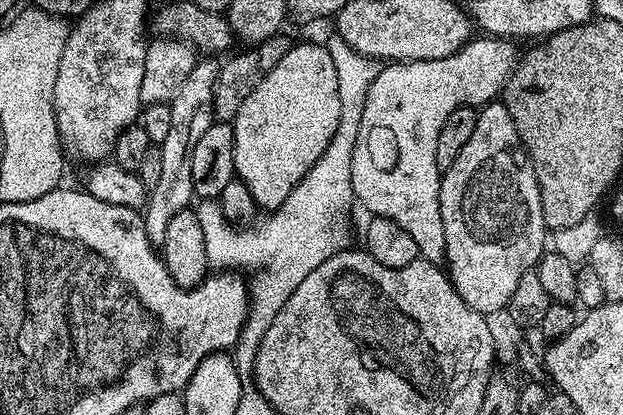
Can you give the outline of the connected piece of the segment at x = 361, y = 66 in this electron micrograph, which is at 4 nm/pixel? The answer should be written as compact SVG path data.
M332 35L329 41L326 41L326 47L330 51L330 59L334 59L334 71L338 71L338 103L342 103L342 115L338 123L338 131L334 131L334 139L330 139L330 143L326 147L326 151L318 159L318 163L314 163L314 167L310 167L310 171L306 171L306 175L294 187L294 191L290 191L290 195L286 198L278 208L271 210L267 214L268 217L257 220L251 227L233 227L228 220L222 215L220 210L219 200L204 199L195 206L196 214L198 215L198 223L202 227L202 235L206 239L206 259L208 260L209 270L212 271L245 271L244 269L260 269L253 275L252 281L250 277L250 308L248 310L248 318L244 320L244 326L240 332L240 338L234 346L234 360L236 364L237 374L244 383L252 381L252 364L256 358L256 348L260 346L260 340L266 335L266 331L270 327L270 323L274 319L274 315L282 307L282 303L286 303L286 299L290 299L290 295L294 295L294 287L298 287L298 283L302 283L302 279L306 279L306 275L310 275L310 271L314 271L314 267L318 267L318 263L326 263L326 259L330 259L330 255L339 253L341 249L349 244L348 241L348 212L354 206L354 198L352 196L352 152L354 151L354 143L358 143L358 127L362 127L362 111L366 111L366 95L370 91L370 86L374 84L374 79L378 79L382 65L374 57L367 57L358 51L354 51L354 47L350 47L350 43L346 43L338 35Z

